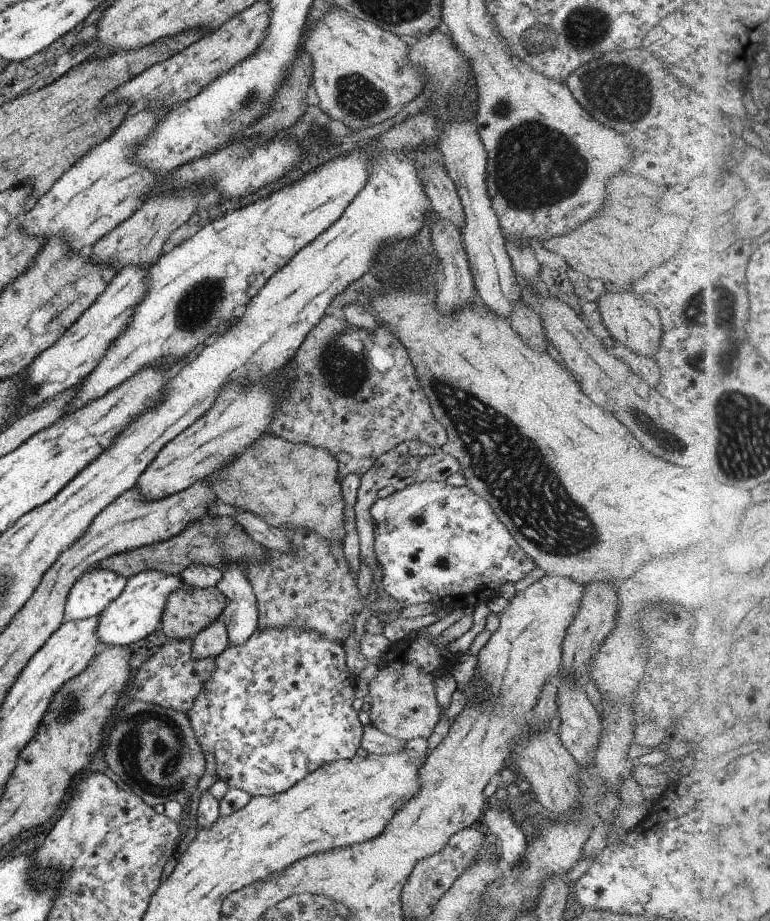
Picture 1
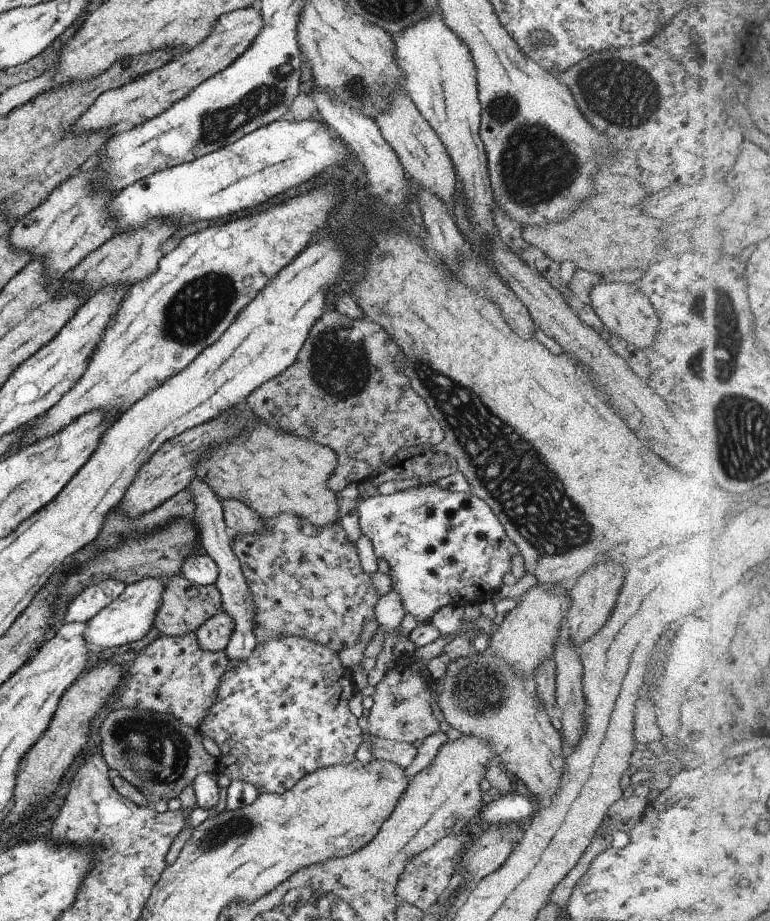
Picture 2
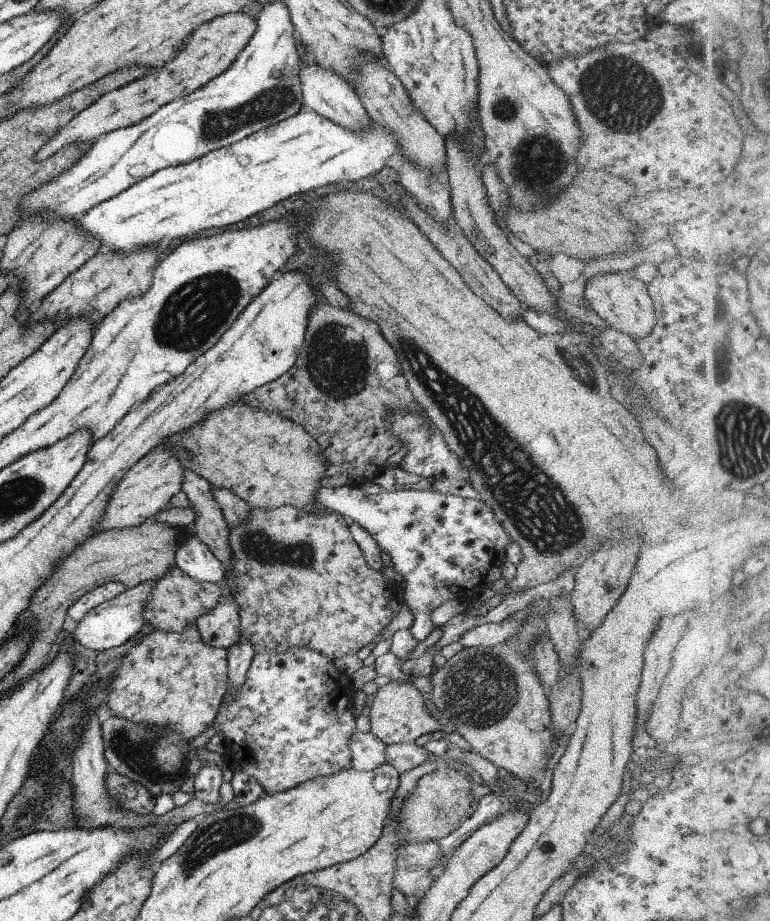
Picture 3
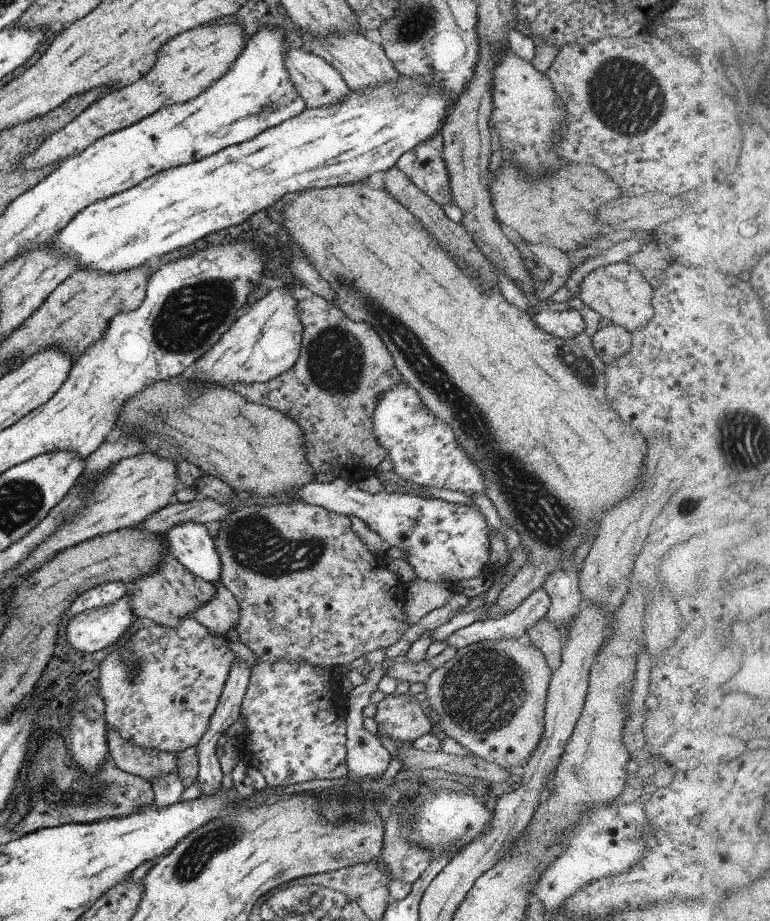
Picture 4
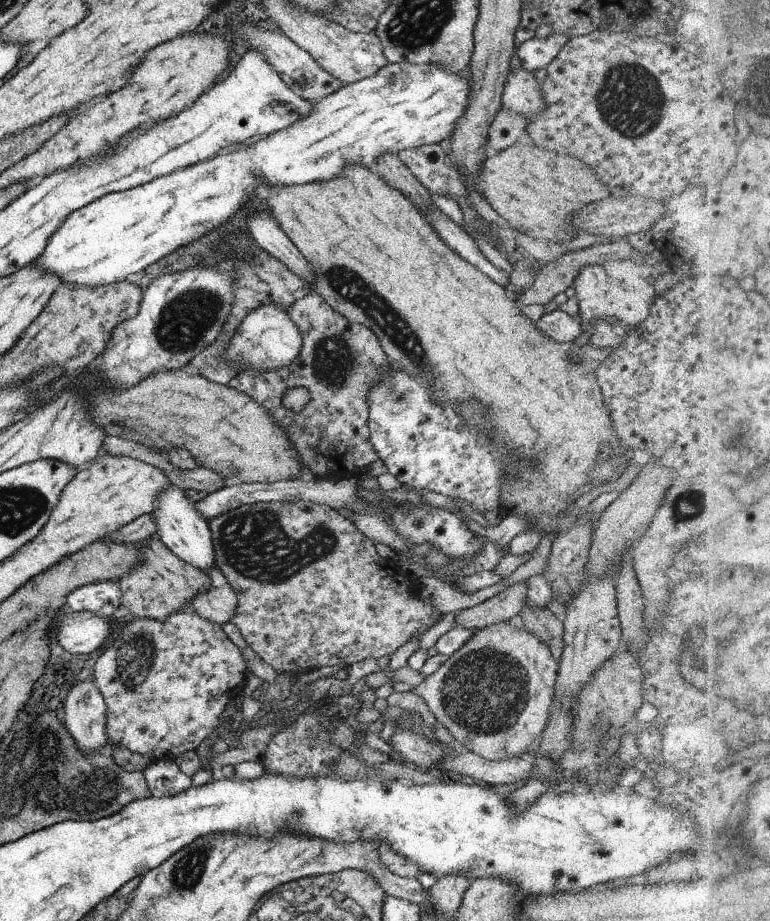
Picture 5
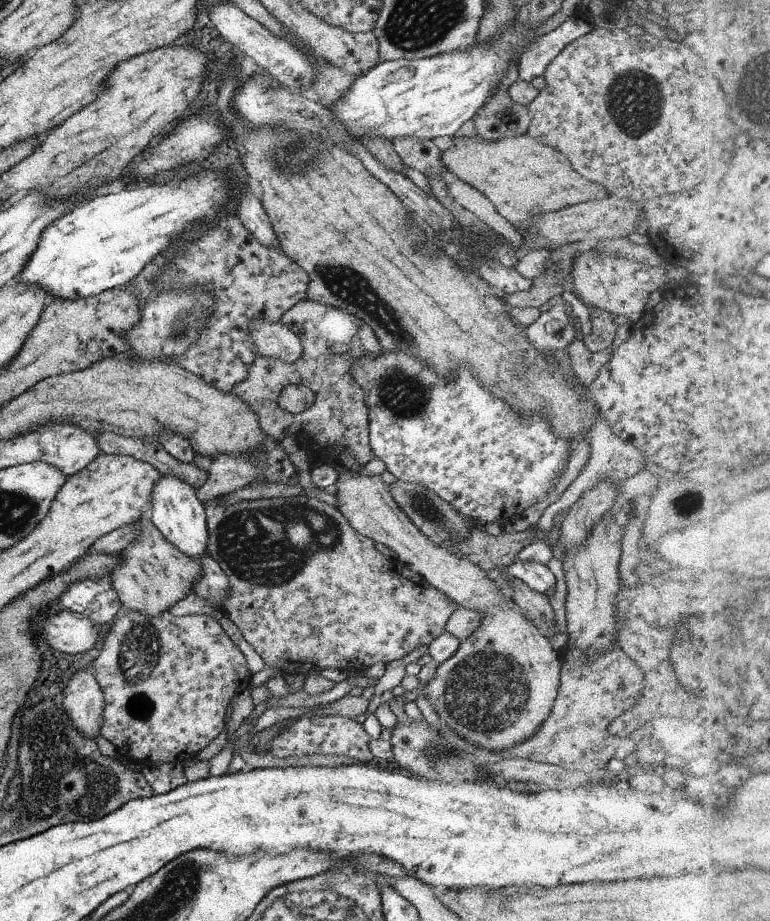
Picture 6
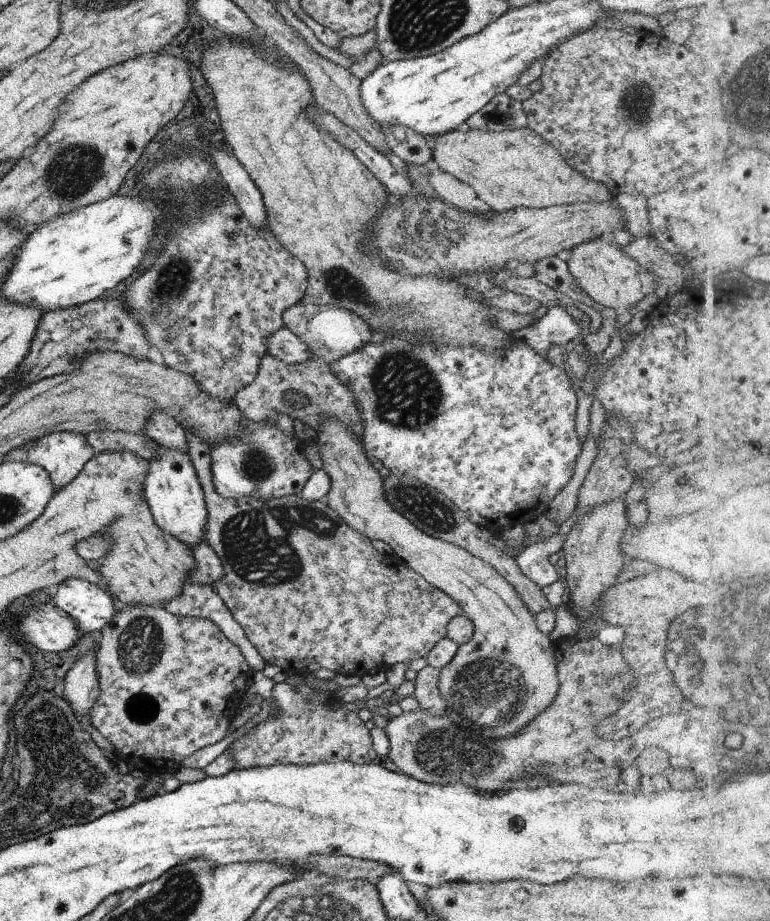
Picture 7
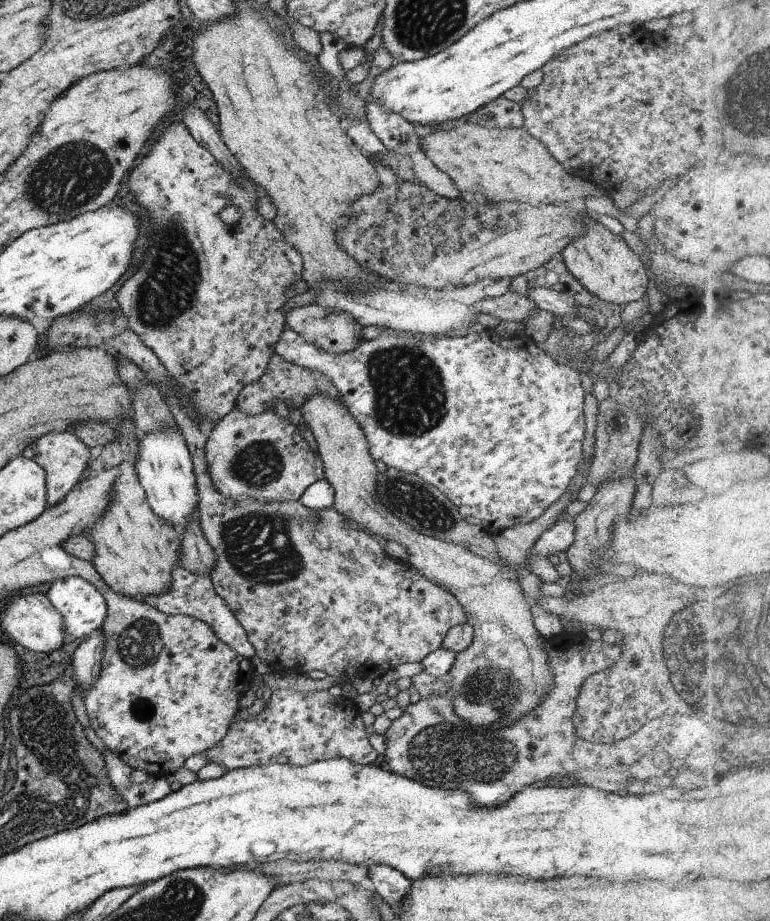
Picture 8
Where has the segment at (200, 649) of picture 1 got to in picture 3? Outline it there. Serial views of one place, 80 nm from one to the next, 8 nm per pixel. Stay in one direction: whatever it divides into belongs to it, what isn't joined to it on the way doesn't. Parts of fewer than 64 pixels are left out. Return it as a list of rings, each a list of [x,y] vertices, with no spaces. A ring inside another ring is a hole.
[[[223,592],[219,604],[195,620],[203,643],[226,649],[239,638],[238,606],[229,594]]]

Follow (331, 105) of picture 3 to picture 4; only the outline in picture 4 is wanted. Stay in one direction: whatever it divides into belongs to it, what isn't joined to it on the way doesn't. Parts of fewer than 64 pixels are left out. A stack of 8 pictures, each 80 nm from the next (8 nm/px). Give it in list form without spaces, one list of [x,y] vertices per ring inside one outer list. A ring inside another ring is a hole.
[[[286,46],[284,67],[308,109],[340,103],[351,90],[341,75],[321,57]]]

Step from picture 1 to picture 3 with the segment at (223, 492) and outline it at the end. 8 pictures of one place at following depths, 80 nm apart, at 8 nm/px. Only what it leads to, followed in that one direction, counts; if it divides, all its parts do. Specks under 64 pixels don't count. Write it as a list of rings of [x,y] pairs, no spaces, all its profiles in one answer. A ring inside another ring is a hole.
[[[239,401],[233,404],[225,406],[225,408],[217,409],[212,412],[211,415],[207,415],[198,425],[183,431],[182,433],[177,433],[176,435],[171,435],[167,439],[161,441],[166,449],[171,449],[172,454],[175,455],[179,462],[183,463],[183,466],[189,468],[195,474],[198,474],[201,478],[204,478],[211,487],[217,489],[225,489],[232,492],[237,498],[246,502],[250,508],[261,509],[270,511],[282,506],[290,506],[296,508],[297,510],[302,510],[306,513],[313,513],[314,510],[325,510],[321,506],[317,506],[314,495],[316,491],[321,488],[320,480],[326,469],[326,462],[324,461],[324,456],[320,453],[320,446],[315,442],[306,432],[294,422],[290,422],[289,419],[281,418],[275,413],[269,413],[267,411],[258,411],[247,406],[245,403]]]

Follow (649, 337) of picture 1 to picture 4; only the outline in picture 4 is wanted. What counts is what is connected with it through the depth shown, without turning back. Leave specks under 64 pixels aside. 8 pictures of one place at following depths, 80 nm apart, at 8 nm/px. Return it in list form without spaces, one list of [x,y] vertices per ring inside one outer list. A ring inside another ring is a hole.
[[[626,262],[597,267],[583,277],[578,287],[576,298],[581,300],[581,307],[591,308],[599,314],[600,318],[611,320],[613,325],[621,326],[627,332],[639,330],[651,320],[652,288],[639,271]]]

